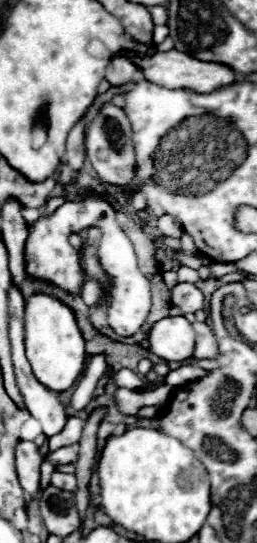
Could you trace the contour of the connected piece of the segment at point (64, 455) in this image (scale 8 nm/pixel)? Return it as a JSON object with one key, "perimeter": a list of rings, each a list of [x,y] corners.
{"perimeter":[[[73,444],[73,446],[65,446],[65,448],[59,448],[55,452],[49,454],[49,462],[53,466],[61,466],[61,464],[69,464],[69,462],[75,462],[77,460],[77,450],[79,446]]]}

